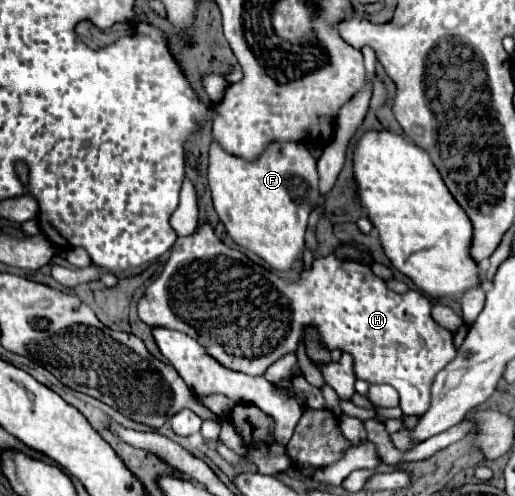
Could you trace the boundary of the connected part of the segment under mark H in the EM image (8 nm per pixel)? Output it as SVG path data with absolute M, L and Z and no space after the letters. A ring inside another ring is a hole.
M202 223L196 233L192 233L190 237L178 237L176 239L176 245L172 247L172 253L170 253L170 259L166 261L162 273L148 285L144 297L140 299L138 303L138 317L148 323L148 325L162 325L162 327L176 327L176 329L182 329L186 335L198 339L198 343L206 349L206 353L214 359L218 359L218 363L224 363L226 369L232 369L232 371L240 371L240 373L246 373L246 375L264 375L264 371L276 363L280 357L288 355L288 353L296 353L298 349L298 343L304 339L306 335L306 329L308 327L316 327L320 333L326 333L326 349L340 349L340 351L346 351L354 357L354 373L356 373L356 379L362 379L362 381L368 381L368 383L386 383L386 385L392 385L398 395L400 395L400 401L402 401L402 411L404 415L412 415L412 417L418 417L426 411L426 407L430 405L430 387L432 387L432 381L434 381L434 375L438 371L442 371L456 355L456 345L454 345L454 333L446 331L444 327L440 327L432 315L432 303L418 291L406 291L406 293L394 293L386 287L384 279L376 277L372 273L372 269L360 261L350 261L350 259L338 259L334 255L326 255L326 257L318 257L312 261L312 267L310 269L302 269L302 275L298 281L288 281L288 279L280 279L274 271L270 269L262 269L262 267L256 267L246 255L242 255L240 251L234 251L230 247L226 247L216 235L214 235L214 229L208 225L208 223Z

